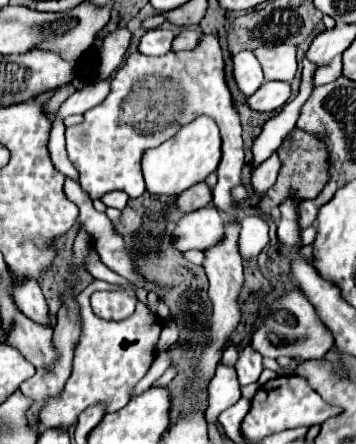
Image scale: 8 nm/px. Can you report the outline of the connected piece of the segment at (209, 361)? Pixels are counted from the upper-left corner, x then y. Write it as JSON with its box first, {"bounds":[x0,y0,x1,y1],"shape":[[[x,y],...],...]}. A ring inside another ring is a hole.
{"bounds":[198,221,242,383],"shape":[[[226,221],[224,223],[224,237],[204,249],[204,263],[202,267],[206,269],[206,275],[208,275],[208,281],[210,281],[210,289],[208,289],[208,295],[210,295],[210,301],[214,305],[214,311],[212,311],[212,321],[210,321],[210,331],[212,331],[212,345],[206,347],[202,359],[200,359],[200,367],[202,367],[202,375],[198,377],[200,383],[206,383],[212,379],[214,375],[214,369],[216,365],[220,363],[222,359],[222,347],[228,339],[228,335],[236,329],[236,325],[240,323],[240,307],[238,307],[238,293],[240,293],[240,287],[242,287],[242,257],[238,253],[238,233],[240,233],[240,225],[236,225],[234,221]]]}

